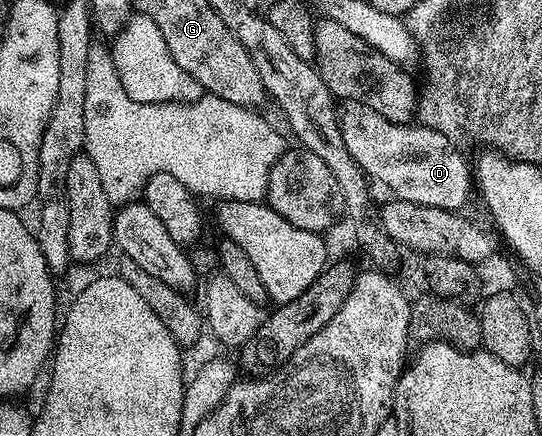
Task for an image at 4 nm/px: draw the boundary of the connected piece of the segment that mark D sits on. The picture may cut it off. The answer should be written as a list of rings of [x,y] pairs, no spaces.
[[[350,103],[345,108],[340,113],[344,147],[348,147],[348,155],[356,159],[368,178],[387,185],[399,201],[451,211],[463,208],[470,189],[472,193],[472,169],[447,134],[421,123],[392,123],[363,105]]]

